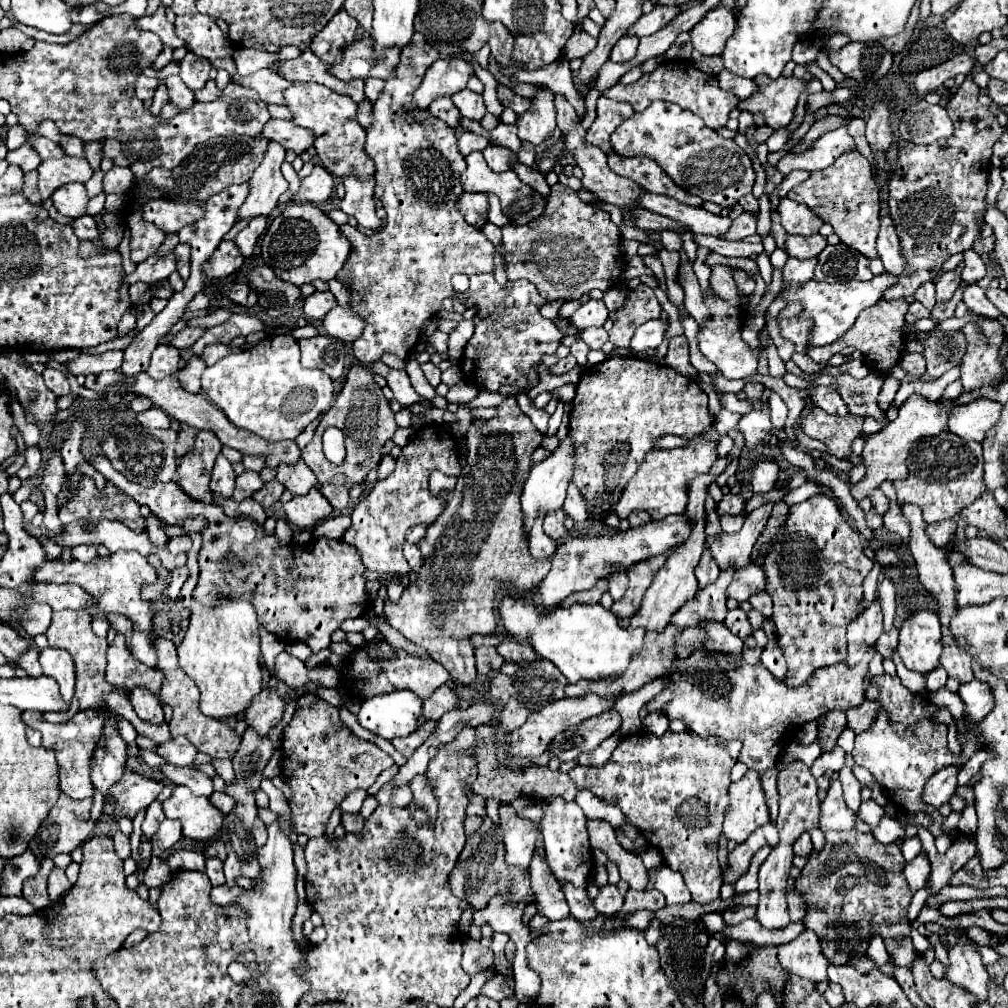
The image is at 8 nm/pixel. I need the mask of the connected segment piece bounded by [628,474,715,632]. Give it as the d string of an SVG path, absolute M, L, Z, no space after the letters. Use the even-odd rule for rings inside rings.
M699 474L691 486L689 486L689 504L685 510L685 516L689 516L693 520L693 532L689 536L689 540L673 550L669 550L669 558L665 562L665 566L659 570L659 574L655 576L655 582L651 584L651 590L647 590L641 608L635 612L635 616L631 616L628 629L645 628L647 632L655 630L655 632L663 632L669 624L671 624L671 616L687 602L693 600L695 592L697 592L697 578L695 578L695 566L701 558L703 552L703 544L705 544L705 498L707 498L707 486L713 482L715 478L711 474Z

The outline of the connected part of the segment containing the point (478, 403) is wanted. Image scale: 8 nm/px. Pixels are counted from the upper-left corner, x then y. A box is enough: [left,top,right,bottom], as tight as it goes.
[467,391,509,409]

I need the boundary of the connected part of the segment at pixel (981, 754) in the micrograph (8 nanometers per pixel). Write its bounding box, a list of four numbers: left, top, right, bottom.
[957,750,993,786]

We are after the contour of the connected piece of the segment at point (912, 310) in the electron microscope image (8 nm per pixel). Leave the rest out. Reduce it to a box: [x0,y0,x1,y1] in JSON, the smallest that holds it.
[905,301,938,324]

